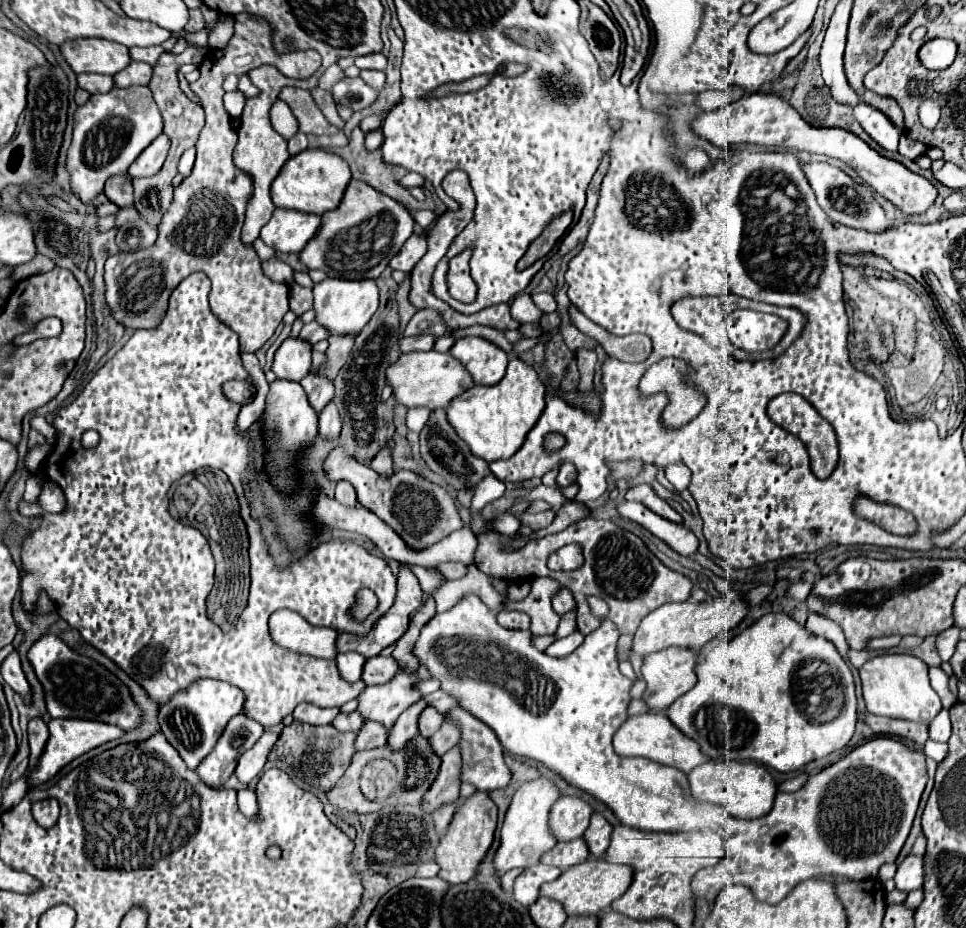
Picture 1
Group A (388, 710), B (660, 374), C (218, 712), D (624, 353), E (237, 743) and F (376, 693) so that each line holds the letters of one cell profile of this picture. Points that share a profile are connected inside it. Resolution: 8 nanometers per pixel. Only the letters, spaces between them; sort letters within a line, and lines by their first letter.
A F
B
C
D
E

